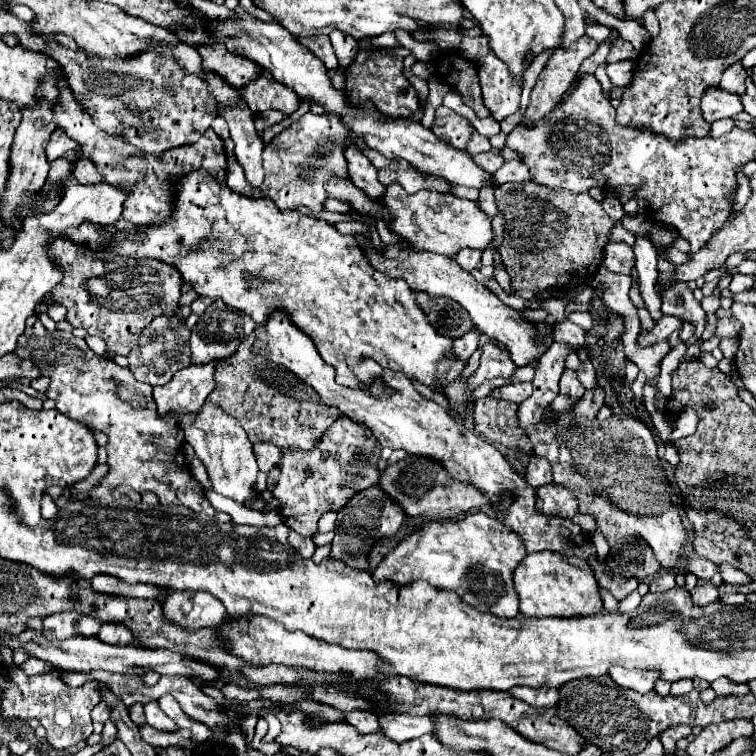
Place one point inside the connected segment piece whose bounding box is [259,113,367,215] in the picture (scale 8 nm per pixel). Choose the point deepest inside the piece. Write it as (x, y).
(298, 162)

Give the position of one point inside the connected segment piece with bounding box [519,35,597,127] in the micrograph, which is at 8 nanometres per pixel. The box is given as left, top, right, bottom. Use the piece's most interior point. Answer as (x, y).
(563, 65)

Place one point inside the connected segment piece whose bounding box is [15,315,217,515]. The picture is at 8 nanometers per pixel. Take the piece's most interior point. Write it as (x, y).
(143, 451)

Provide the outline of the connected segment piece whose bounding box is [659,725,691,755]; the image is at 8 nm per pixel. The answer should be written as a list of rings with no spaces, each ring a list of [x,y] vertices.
[[[677,725],[677,727],[667,729],[659,739],[661,739],[663,747],[665,747],[665,753],[667,755],[675,755],[677,741],[683,739],[683,737],[689,737],[689,735],[691,735],[691,727],[689,725]]]

